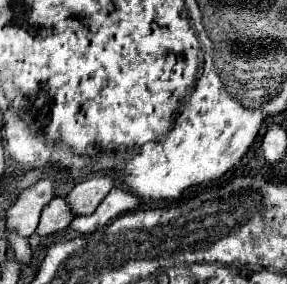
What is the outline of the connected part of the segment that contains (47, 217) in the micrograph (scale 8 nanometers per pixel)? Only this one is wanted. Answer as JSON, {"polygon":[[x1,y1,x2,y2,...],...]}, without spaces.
{"polygon":[[59,196,55,200,51,200,51,204,41,214,41,222,37,226,37,234,47,236,47,234,53,234,57,230,67,228,73,222,73,218,75,218,71,206,67,206,67,204,69,202,65,198,59,198]]}

